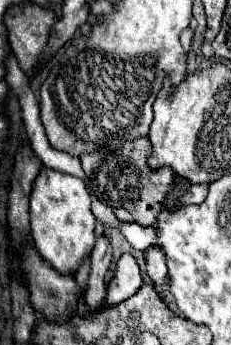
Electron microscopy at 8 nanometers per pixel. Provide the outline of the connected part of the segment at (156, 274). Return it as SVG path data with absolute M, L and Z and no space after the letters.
M147 248L145 252L145 260L147 260L147 274L155 284L157 294L163 298L163 286L167 282L167 266L165 266L165 254L159 248Z

